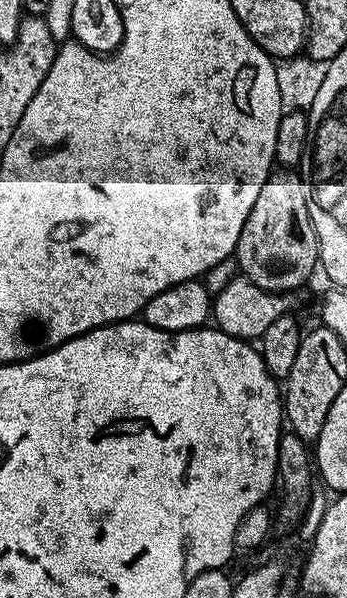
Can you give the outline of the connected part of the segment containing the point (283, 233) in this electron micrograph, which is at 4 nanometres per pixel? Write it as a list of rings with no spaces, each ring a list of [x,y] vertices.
[[[281,168],[270,173],[263,188],[259,188],[255,208],[251,208],[247,216],[247,224],[243,224],[243,232],[239,232],[235,261],[240,273],[260,290],[266,290],[272,294],[285,296],[293,292],[289,290],[299,289],[312,276],[313,269],[316,271],[319,266],[317,233],[311,224],[311,212],[309,211],[309,186],[302,175],[301,178],[297,172],[289,168]]]

